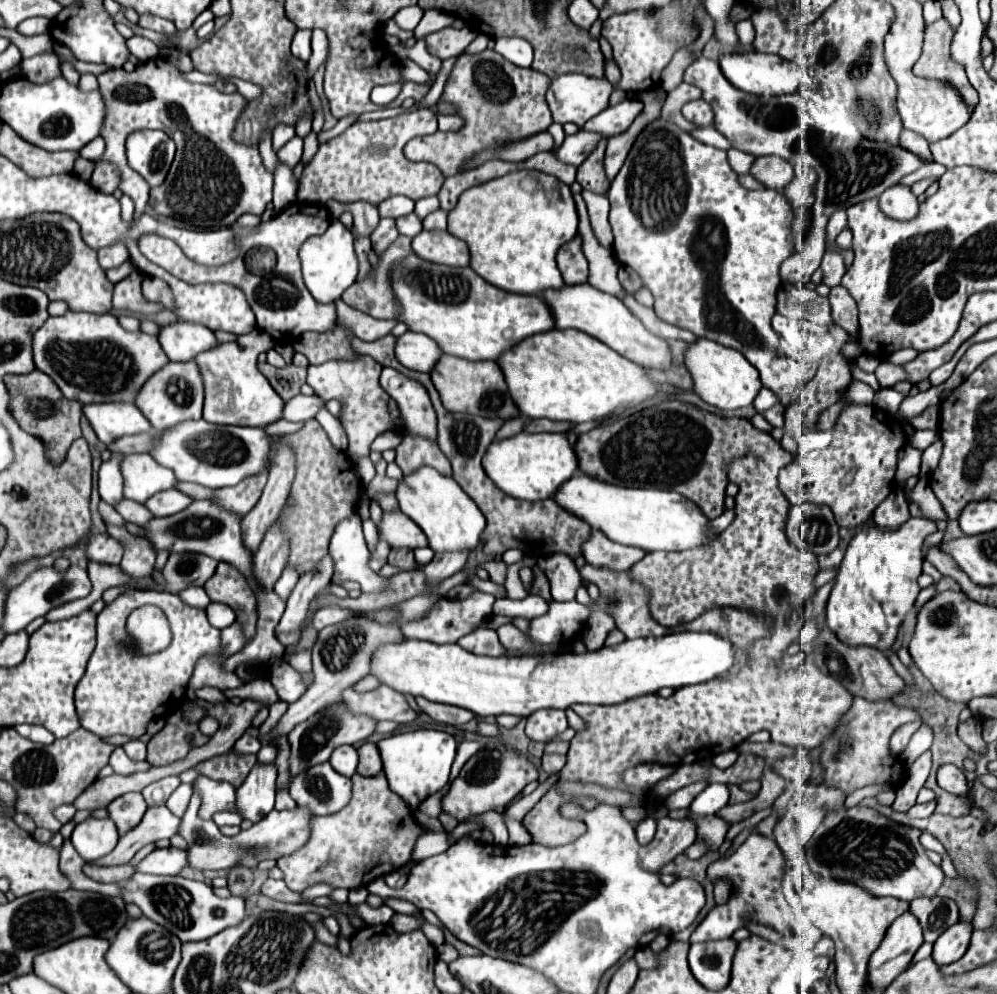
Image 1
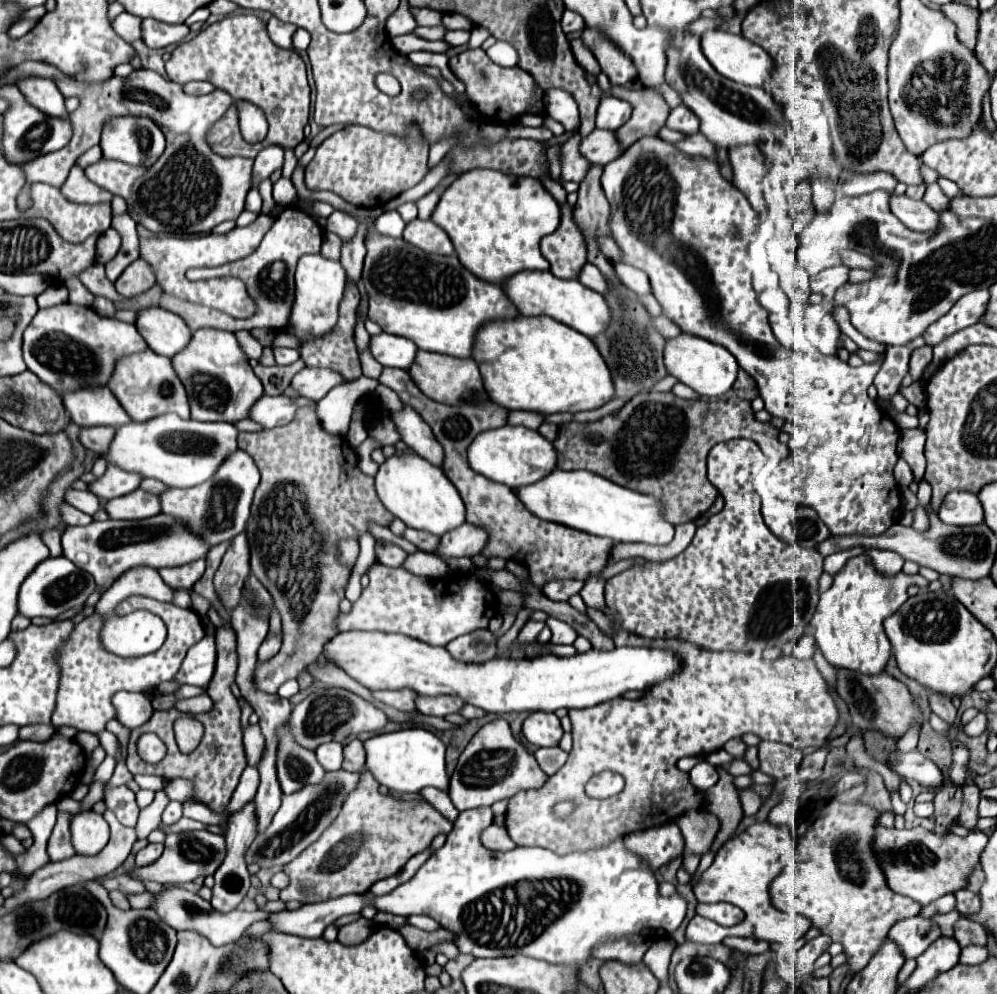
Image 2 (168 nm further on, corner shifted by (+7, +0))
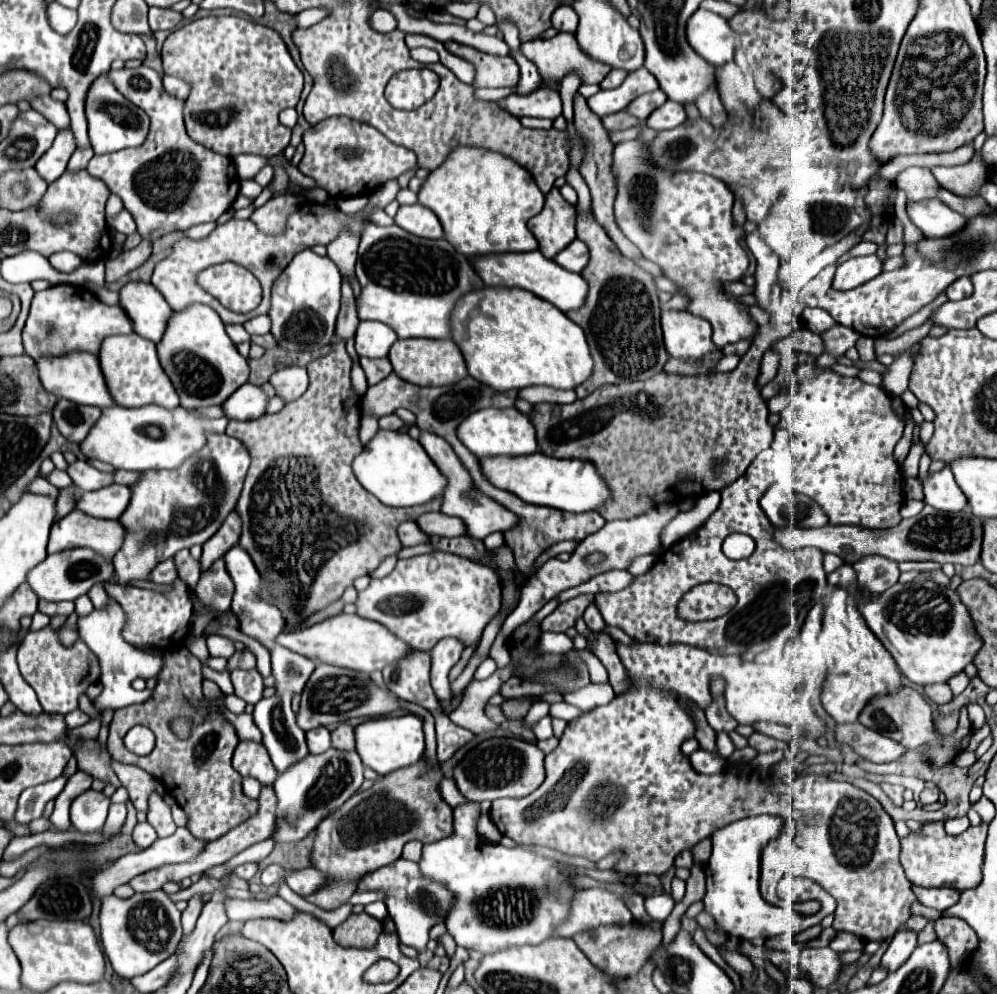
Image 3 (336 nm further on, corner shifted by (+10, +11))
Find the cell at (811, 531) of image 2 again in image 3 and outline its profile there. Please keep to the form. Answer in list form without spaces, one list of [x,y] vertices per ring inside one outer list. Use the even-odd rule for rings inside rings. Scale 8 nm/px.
[[[771,487],[763,497],[761,497],[761,507],[769,521],[775,527],[823,527],[827,525],[825,513],[821,507],[807,495],[783,495],[779,489]]]

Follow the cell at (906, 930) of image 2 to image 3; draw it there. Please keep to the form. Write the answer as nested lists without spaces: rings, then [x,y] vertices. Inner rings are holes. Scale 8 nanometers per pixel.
[[[899,931],[895,933],[889,949],[885,951],[883,959],[881,959],[881,967],[887,969],[887,973],[897,971],[913,953],[913,949],[917,947],[917,935],[911,931]]]

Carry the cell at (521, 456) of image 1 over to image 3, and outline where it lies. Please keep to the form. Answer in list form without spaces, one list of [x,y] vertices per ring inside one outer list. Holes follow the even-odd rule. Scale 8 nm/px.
[[[515,407],[509,409],[481,409],[469,419],[463,419],[457,427],[459,441],[475,455],[475,457],[493,457],[493,455],[529,455],[537,451],[535,429],[527,415],[519,413]]]

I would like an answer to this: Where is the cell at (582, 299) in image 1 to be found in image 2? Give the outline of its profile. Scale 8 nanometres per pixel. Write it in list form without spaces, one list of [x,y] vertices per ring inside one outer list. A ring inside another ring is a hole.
[[[528,270],[524,274],[516,274],[508,286],[504,286],[508,298],[520,306],[522,316],[550,316],[582,334],[588,338],[598,338],[600,334],[606,332],[612,320],[612,312],[608,302],[604,300],[602,294],[582,286],[578,280],[560,280],[552,276],[550,272],[538,272],[538,270]]]

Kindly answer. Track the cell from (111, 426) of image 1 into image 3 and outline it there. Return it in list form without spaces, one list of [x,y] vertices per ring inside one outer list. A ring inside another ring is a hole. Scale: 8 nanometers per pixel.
[[[71,351],[59,357],[47,355],[47,357],[39,357],[35,361],[39,379],[43,383],[43,387],[53,393],[59,399],[69,399],[73,403],[81,403],[81,405],[95,405],[95,407],[111,407],[115,405],[113,399],[109,397],[101,367],[99,367],[99,359],[93,353],[87,351]]]

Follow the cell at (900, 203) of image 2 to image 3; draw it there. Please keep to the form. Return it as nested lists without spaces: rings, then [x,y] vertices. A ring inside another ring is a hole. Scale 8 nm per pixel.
[[[939,199],[921,201],[921,203],[907,203],[909,219],[925,233],[925,237],[943,239],[955,235],[967,227],[967,217],[953,211]]]

